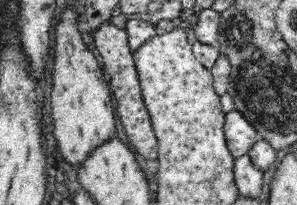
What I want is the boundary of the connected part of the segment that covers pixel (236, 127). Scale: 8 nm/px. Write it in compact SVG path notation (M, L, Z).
M237 110L226 114L224 132L226 132L228 150L232 152L234 158L249 155L252 145L261 139L257 130L244 118L243 114L238 114Z

